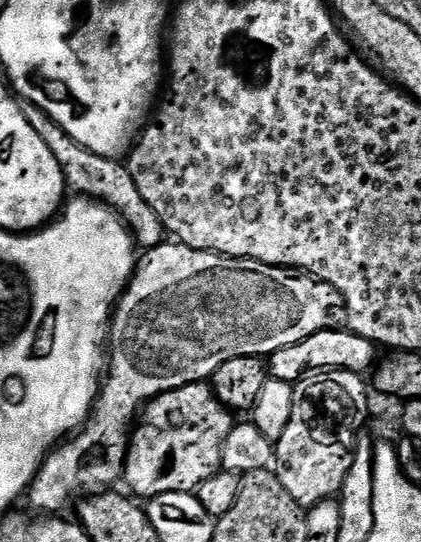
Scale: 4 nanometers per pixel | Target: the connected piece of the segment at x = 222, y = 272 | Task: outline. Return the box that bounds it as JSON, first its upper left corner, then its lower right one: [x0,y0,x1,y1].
[26,240,345,514]

